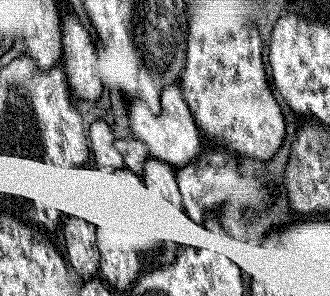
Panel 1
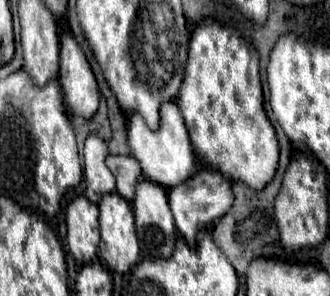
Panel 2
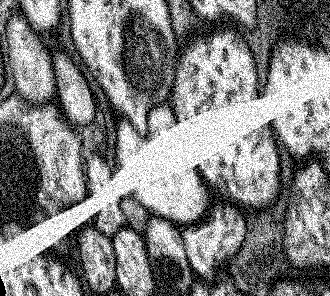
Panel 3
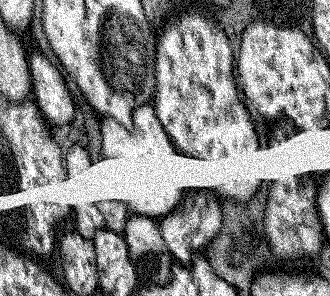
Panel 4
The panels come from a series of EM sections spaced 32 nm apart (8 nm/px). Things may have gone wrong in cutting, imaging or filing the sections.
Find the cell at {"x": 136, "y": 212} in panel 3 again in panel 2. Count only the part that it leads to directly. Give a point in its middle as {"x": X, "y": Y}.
{"x": 127, "y": 171}

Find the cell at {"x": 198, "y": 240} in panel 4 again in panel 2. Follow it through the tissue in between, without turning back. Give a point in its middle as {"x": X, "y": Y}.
{"x": 202, "y": 201}

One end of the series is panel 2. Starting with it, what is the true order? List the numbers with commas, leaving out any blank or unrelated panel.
2, 1, 4, 3

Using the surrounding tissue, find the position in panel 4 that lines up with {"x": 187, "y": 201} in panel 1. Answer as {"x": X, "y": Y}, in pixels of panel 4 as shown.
{"x": 172, "y": 245}

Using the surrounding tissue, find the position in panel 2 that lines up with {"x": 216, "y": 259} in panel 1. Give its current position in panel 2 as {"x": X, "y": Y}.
{"x": 211, "y": 261}

